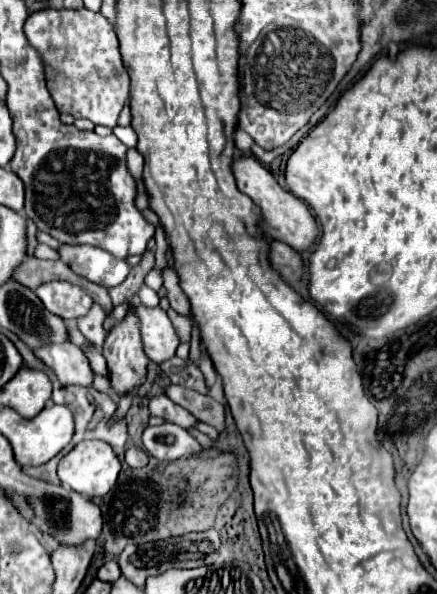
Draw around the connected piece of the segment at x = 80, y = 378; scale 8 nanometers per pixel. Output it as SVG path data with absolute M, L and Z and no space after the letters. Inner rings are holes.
M74 343L40 347L40 351L34 351L34 355L56 373L62 385L92 387L94 371L90 369L88 357Z

